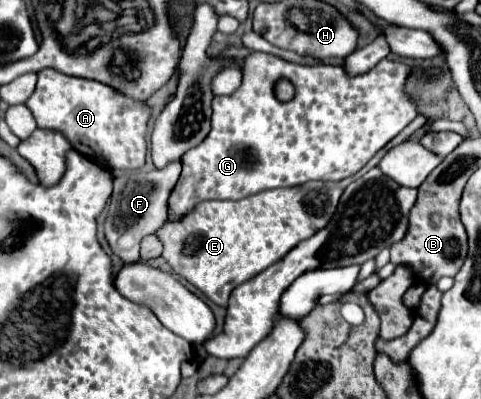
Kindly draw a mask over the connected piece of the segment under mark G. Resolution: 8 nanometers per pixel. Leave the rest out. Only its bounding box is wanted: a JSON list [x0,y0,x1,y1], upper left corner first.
[166,52,416,222]

